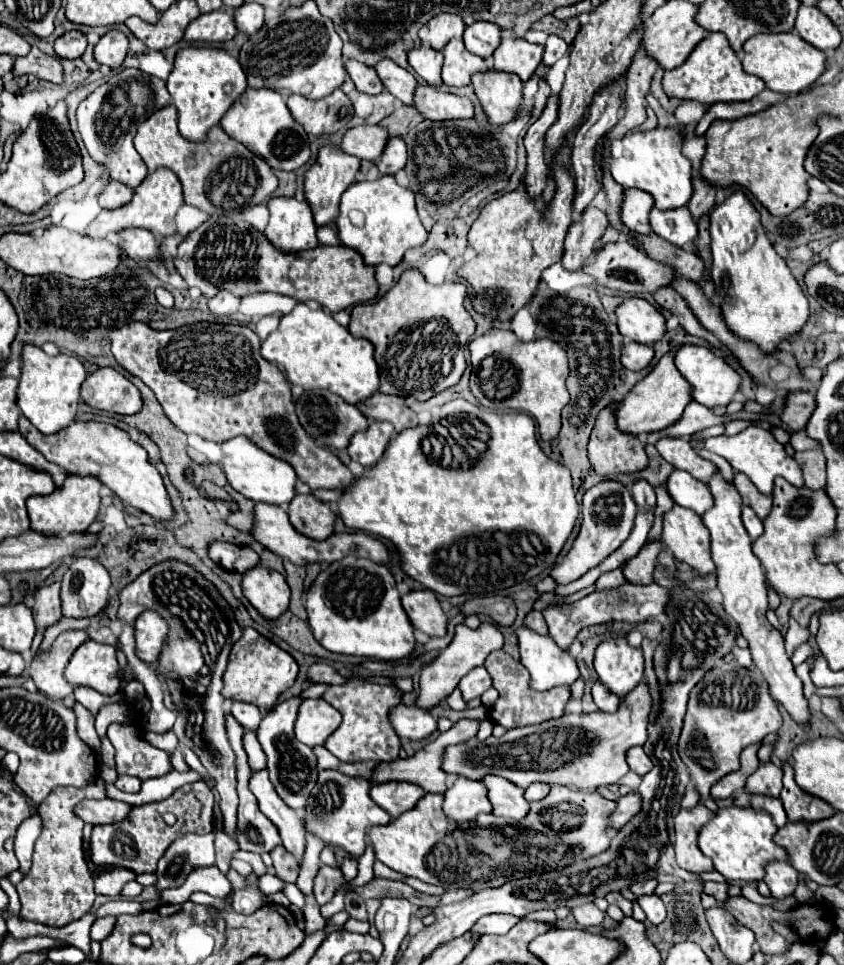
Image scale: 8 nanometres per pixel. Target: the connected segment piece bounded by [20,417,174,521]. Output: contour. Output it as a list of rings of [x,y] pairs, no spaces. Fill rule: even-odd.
[[[20,417],[20,433],[36,451],[40,451],[48,461],[56,463],[68,473],[96,475],[126,505],[132,505],[158,521],[174,519],[174,507],[164,487],[162,475],[148,461],[148,453],[144,451],[144,447],[134,443],[130,435],[118,429],[116,425],[100,421],[74,421],[58,433],[44,435],[38,429],[34,429],[34,425],[26,417]]]

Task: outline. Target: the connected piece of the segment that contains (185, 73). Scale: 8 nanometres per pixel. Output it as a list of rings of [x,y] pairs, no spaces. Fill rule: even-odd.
[[[186,47],[180,49],[174,69],[168,75],[168,91],[178,109],[178,129],[188,141],[200,143],[210,127],[218,125],[222,115],[246,89],[246,75],[236,57],[216,47]]]

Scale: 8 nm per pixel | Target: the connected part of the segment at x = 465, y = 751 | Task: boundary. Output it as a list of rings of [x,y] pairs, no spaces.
[[[642,681],[634,691],[622,697],[616,713],[580,713],[550,719],[540,725],[510,729],[504,737],[488,737],[486,741],[466,741],[446,749],[444,769],[468,779],[480,781],[484,775],[500,775],[526,789],[534,781],[548,785],[576,785],[578,789],[596,789],[600,785],[618,783],[628,773],[626,751],[644,745],[648,739],[648,723],[652,697],[648,683]]]

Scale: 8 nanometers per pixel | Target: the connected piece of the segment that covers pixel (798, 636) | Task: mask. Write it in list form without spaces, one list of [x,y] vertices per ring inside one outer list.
[[[790,617],[790,627],[788,627],[788,633],[786,633],[786,651],[788,651],[788,655],[792,655],[792,651],[800,643],[804,643],[806,639],[808,639],[808,633],[804,633],[804,629],[800,625],[796,625]]]

